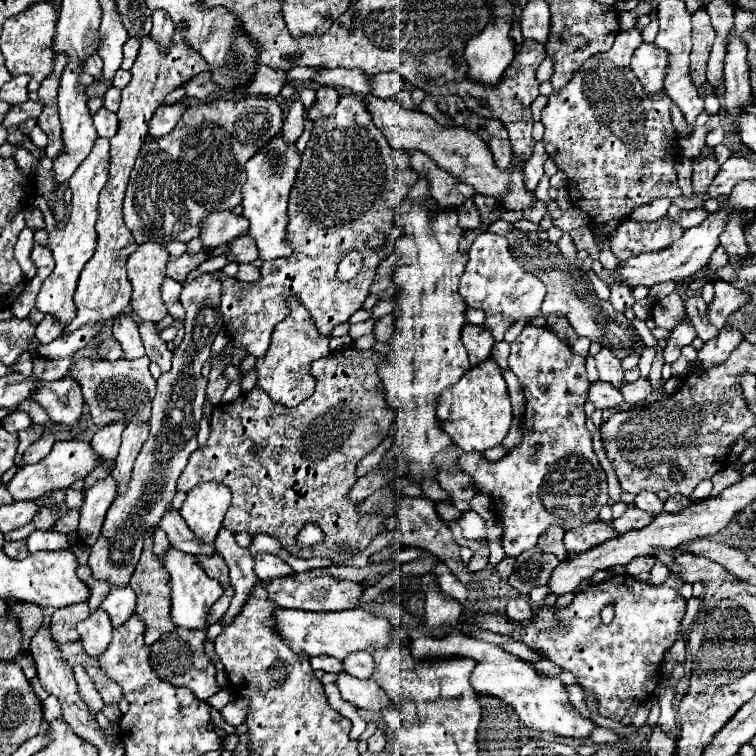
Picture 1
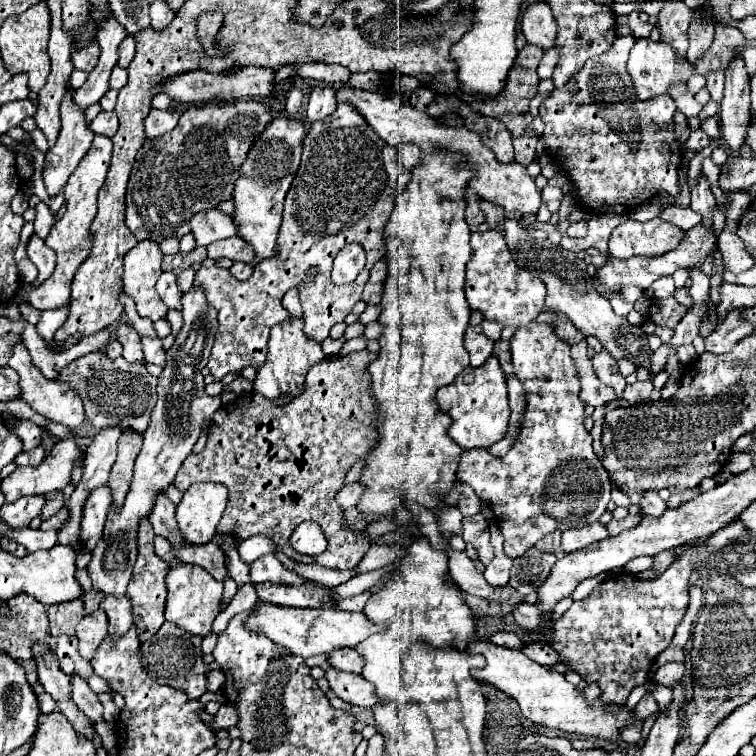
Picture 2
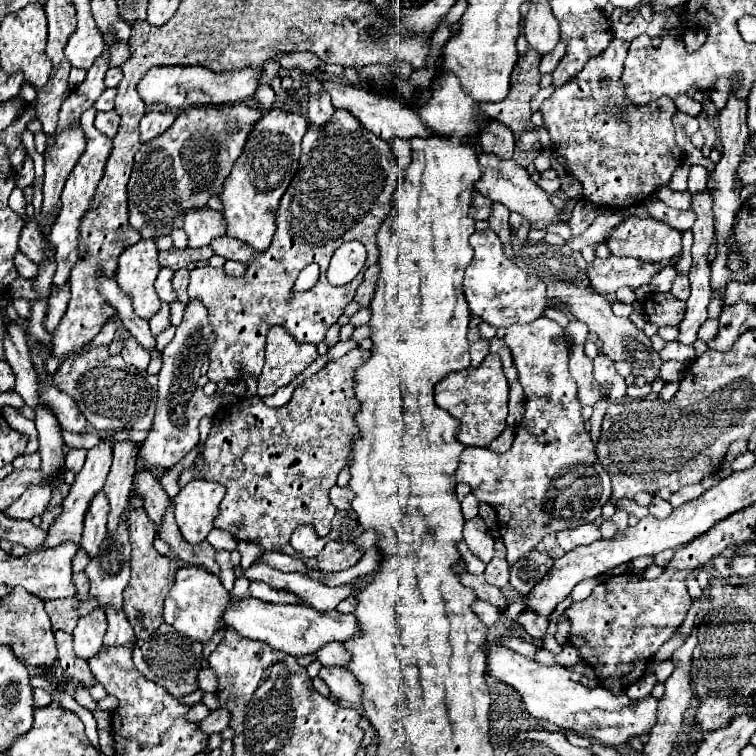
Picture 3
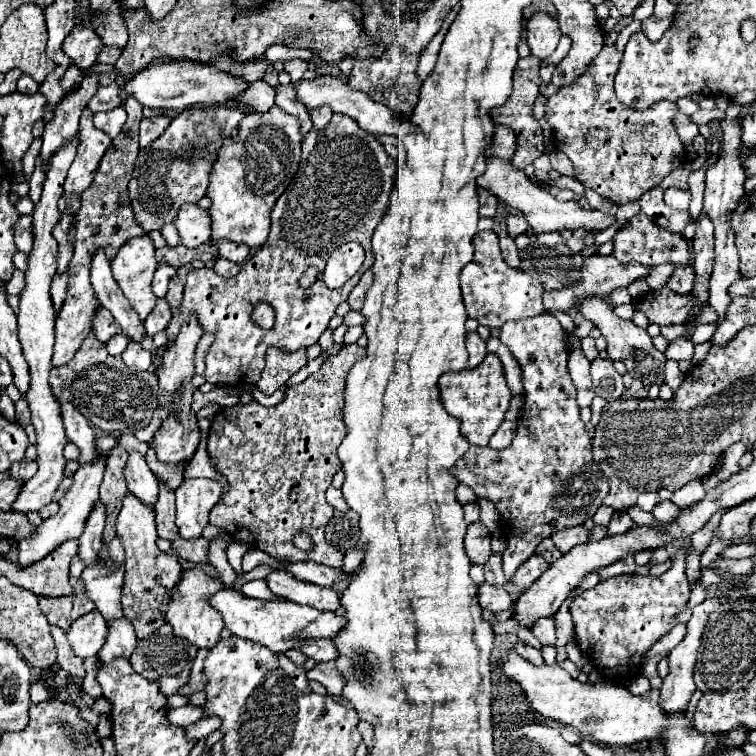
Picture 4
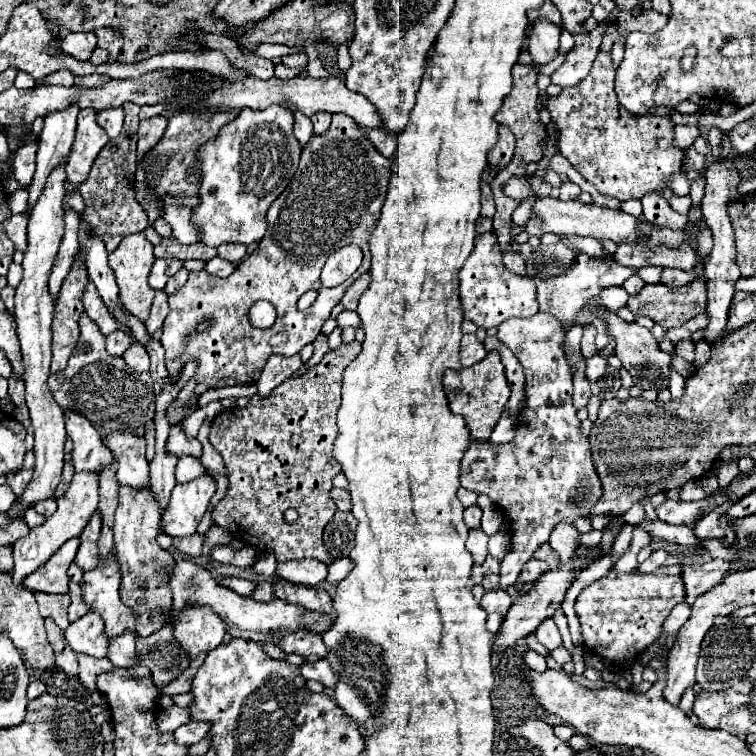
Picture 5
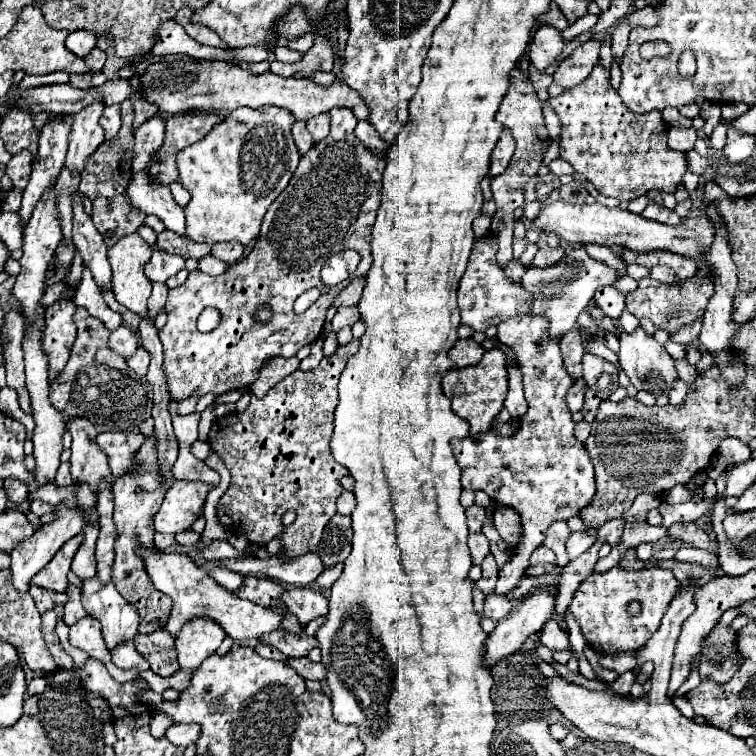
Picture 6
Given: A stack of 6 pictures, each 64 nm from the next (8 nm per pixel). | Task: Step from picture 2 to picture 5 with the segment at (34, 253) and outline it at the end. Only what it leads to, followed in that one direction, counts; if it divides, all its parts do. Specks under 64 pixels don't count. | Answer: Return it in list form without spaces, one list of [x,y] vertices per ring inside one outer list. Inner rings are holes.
[[[14,214],[14,216],[10,216],[8,220],[4,220],[4,224],[2,224],[2,228],[4,228],[4,232],[8,234],[8,238],[12,240],[12,244],[14,244],[14,248],[16,250],[26,250],[26,224],[28,224],[28,216],[24,216],[24,214]]]

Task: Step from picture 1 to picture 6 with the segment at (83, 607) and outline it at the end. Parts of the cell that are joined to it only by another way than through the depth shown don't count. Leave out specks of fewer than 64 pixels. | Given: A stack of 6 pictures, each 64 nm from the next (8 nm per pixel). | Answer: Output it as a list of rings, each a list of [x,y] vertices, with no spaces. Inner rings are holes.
[[[30,586],[30,596],[34,598],[38,612],[46,612],[46,610],[54,608],[54,604],[66,602],[66,596],[62,592],[52,592],[52,590],[46,590],[40,586]]]

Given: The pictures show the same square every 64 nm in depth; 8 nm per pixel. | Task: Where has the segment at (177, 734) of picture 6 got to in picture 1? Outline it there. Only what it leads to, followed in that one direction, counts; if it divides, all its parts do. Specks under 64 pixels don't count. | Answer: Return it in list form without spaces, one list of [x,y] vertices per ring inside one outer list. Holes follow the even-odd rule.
[[[238,698],[238,700],[228,702],[228,704],[222,708],[220,714],[222,714],[222,720],[224,720],[224,722],[228,722],[228,724],[232,724],[232,726],[238,726],[238,724],[244,722],[246,712],[248,712],[248,702],[244,702],[242,698]]]

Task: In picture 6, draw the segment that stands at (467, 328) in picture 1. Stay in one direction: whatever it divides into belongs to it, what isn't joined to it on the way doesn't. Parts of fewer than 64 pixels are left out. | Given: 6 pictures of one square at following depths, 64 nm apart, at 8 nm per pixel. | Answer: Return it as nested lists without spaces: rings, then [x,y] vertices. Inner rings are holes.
[[[466,338],[466,340],[458,340],[454,344],[454,348],[448,352],[448,358],[458,366],[458,368],[464,368],[464,366],[472,366],[476,364],[484,354],[484,348],[480,344],[476,344],[472,338]]]

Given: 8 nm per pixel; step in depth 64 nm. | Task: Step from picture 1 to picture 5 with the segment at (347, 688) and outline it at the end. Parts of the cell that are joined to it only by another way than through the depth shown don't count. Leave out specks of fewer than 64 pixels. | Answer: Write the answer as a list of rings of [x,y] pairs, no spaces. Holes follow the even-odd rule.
[[[318,660],[318,662],[302,662],[300,664],[300,672],[306,680],[316,680],[316,682],[322,682],[326,688],[334,688],[336,686],[336,676],[330,668],[330,664],[326,660]]]

